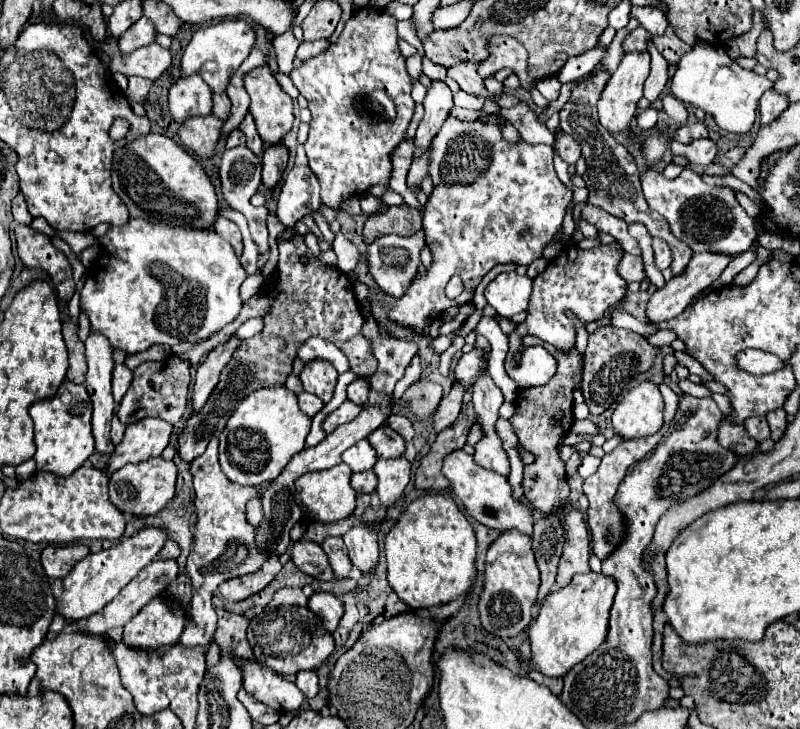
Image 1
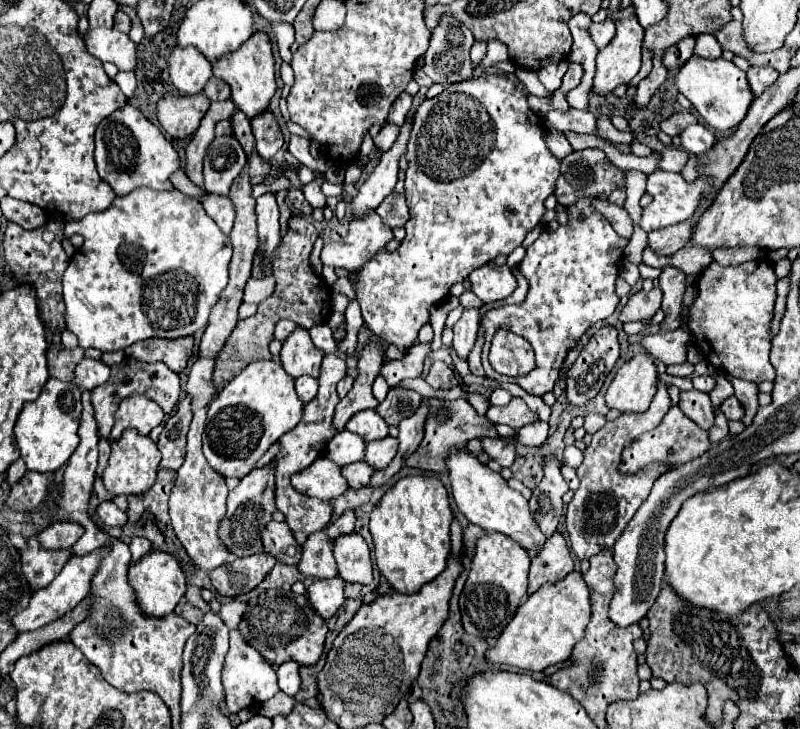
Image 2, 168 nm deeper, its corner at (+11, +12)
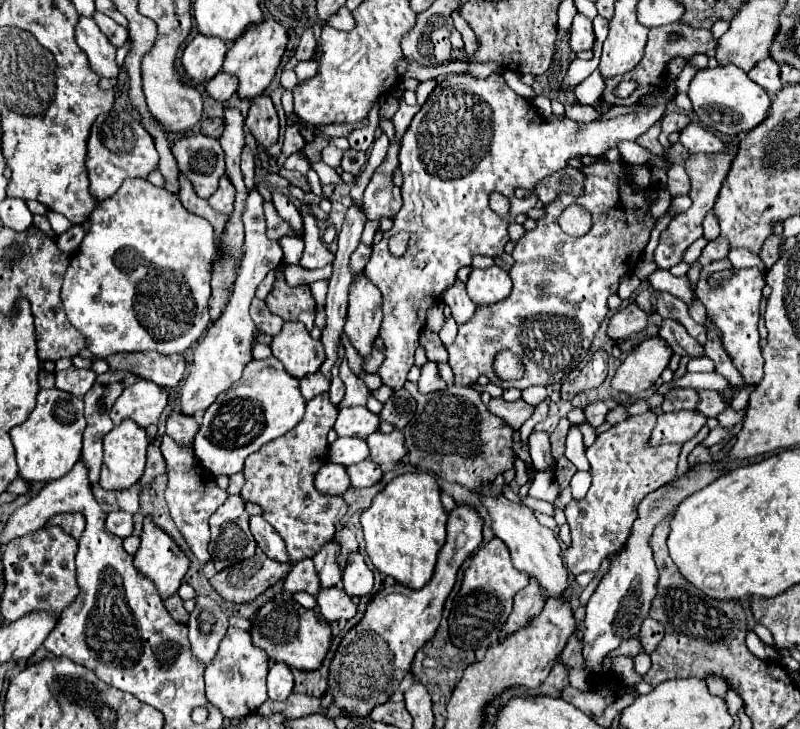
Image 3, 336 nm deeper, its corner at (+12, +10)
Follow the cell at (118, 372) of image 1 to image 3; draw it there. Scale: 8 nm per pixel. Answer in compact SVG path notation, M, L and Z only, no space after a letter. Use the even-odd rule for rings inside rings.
M70 368L66 372L56 372L56 388L62 392L70 392L72 396L84 396L92 388L94 380L96 374L92 370Z

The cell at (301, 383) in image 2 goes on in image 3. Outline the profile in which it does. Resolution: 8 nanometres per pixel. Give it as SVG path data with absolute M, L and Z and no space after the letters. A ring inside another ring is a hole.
M322 372L308 374L300 380L300 390L302 390L302 396L306 400L312 400L314 396L328 392L328 388L330 388L330 380Z

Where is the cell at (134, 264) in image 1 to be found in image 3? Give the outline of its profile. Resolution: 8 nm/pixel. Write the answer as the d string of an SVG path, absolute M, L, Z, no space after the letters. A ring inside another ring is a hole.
M128 178L112 198L92 210L90 224L90 232L70 260L60 294L66 316L88 340L88 350L98 358L138 350L156 350L164 356L184 354L212 322L208 298L216 244L210 222L188 214L178 196L152 186L146 178Z

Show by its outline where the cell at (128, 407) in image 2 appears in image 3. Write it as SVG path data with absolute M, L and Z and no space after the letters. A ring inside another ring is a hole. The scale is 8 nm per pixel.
M138 380L124 388L124 392L110 410L110 418L114 424L118 424L124 418L130 418L136 420L138 426L146 428L150 424L158 424L158 418L166 402L168 390L156 386L150 380Z

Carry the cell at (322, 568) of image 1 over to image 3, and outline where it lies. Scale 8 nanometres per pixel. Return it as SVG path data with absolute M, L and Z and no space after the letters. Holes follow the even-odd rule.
M250 516L250 532L258 544L258 548L276 562L288 562L288 554L284 550L282 538L272 530L272 526L262 516Z

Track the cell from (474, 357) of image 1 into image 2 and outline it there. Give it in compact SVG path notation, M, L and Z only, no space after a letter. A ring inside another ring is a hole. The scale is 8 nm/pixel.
M433 362L433 366L431 366L431 370L429 370L429 374L427 374L425 380L427 380L435 390L437 390L437 388L445 388L445 390L447 390L447 388L453 388L453 386L459 384L453 368L447 366L445 362Z

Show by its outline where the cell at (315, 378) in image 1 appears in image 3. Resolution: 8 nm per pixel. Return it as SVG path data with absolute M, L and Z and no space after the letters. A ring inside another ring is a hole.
M284 322L270 348L272 354L284 364L286 372L294 378L318 372L324 362L322 342L314 340L302 322Z

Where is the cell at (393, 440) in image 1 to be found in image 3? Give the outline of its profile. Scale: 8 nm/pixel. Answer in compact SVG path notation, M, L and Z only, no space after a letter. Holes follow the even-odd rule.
M352 406L352 408L340 408L334 430L338 436L368 438L378 430L378 424L380 418L372 414L366 406Z

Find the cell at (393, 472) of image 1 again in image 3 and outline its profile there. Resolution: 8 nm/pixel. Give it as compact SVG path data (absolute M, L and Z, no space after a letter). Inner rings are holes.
M394 430L390 434L374 432L366 438L366 444L370 448L370 460L380 464L380 466L396 464L406 456L404 436L400 430Z

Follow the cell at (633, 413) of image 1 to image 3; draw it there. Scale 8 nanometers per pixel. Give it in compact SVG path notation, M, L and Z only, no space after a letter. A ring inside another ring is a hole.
M650 336L628 354L616 370L612 388L638 396L652 388L672 358L672 348L660 336Z

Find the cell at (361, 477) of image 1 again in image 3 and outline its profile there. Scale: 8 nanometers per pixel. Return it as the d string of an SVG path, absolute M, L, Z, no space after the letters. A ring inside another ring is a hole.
M370 458L348 466L348 474L352 480L352 486L356 488L366 488L366 486L374 486L380 478L382 478L382 468L372 462Z

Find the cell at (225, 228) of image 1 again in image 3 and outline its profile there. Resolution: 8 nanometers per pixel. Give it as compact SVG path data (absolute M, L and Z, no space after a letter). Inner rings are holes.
M226 174L220 178L218 190L208 198L208 204L222 214L232 214L234 212L234 186L232 186L232 182Z

